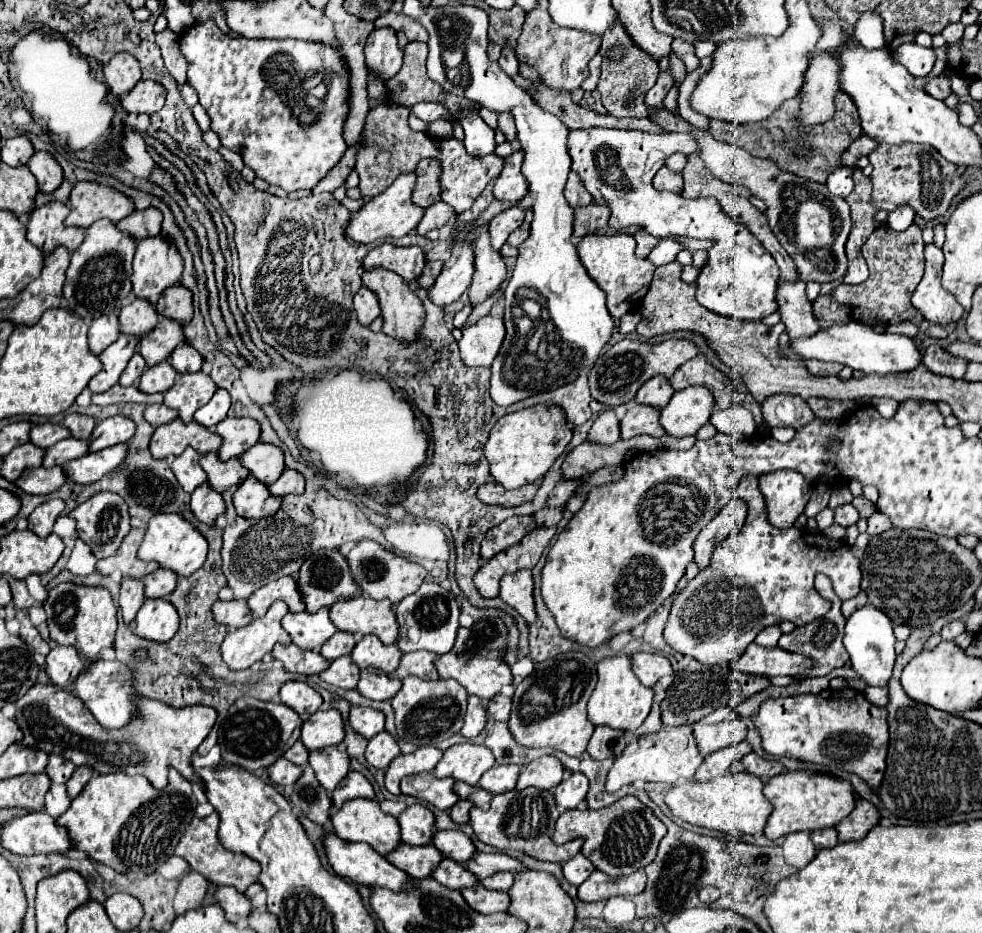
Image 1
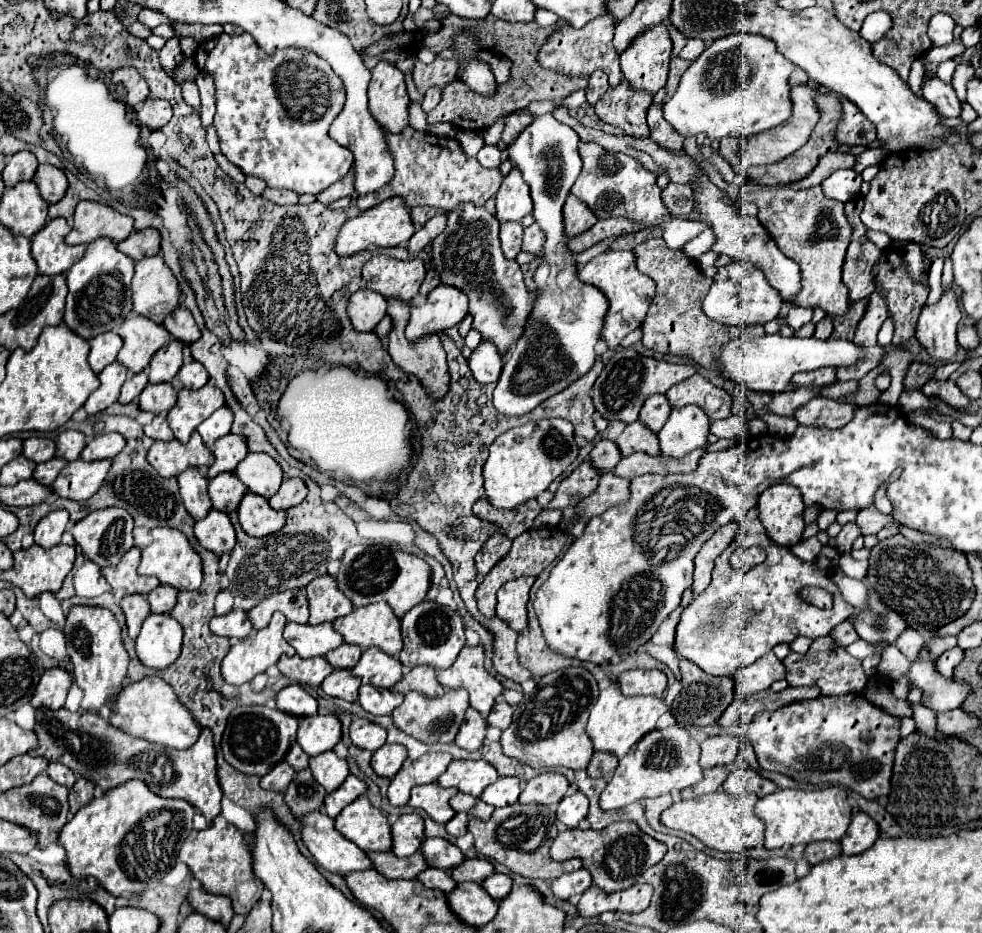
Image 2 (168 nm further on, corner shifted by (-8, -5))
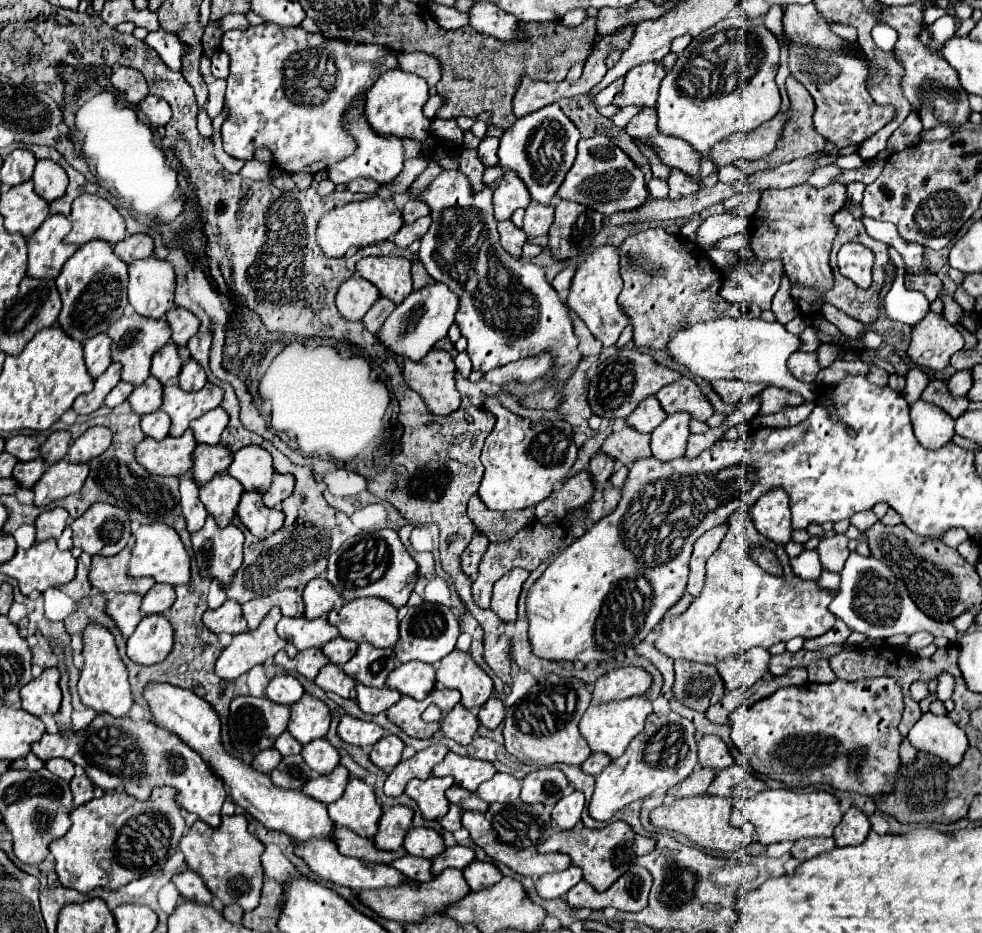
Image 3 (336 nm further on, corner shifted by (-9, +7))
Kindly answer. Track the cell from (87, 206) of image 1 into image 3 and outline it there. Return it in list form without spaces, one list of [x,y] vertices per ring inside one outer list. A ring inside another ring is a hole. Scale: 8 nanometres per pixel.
[[[81,194],[73,202],[73,210],[69,218],[73,222],[73,228],[65,236],[65,240],[77,246],[95,238],[117,244],[127,236],[123,216],[109,200],[101,196]]]

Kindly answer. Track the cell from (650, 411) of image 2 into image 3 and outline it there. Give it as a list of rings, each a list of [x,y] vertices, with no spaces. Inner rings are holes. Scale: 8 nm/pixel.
[[[647,396],[627,420],[639,432],[653,432],[665,420],[665,410],[655,396]]]

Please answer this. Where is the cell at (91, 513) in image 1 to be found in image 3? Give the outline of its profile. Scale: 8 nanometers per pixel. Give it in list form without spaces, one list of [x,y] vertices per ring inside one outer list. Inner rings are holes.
[[[97,502],[83,516],[73,520],[73,544],[91,556],[119,554],[129,544],[129,524],[129,514],[123,508]]]

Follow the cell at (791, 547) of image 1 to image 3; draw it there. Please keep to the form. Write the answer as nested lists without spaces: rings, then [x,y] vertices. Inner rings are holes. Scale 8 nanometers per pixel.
[[[733,512],[729,530],[717,552],[707,560],[707,580],[701,594],[679,616],[663,618],[663,634],[655,642],[657,650],[671,658],[687,658],[701,664],[717,664],[729,656],[743,654],[753,646],[771,648],[777,642],[789,642],[795,636],[815,638],[835,626],[835,616],[829,612],[833,590],[819,588],[817,580],[799,578],[789,564],[785,546],[773,544],[761,536],[749,512]],[[749,546],[769,546],[781,560],[785,580],[773,578],[751,560]]]

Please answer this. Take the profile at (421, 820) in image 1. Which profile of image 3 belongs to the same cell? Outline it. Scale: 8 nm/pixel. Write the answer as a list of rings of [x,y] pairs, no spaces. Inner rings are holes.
[[[393,806],[383,812],[381,826],[373,842],[381,850],[399,850],[411,826],[413,826],[413,810],[409,806]]]

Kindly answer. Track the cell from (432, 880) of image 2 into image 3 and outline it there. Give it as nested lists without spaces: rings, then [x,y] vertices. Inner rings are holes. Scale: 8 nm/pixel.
[[[405,856],[399,858],[395,862],[391,862],[393,868],[397,868],[399,872],[403,872],[405,876],[419,880],[419,882],[429,882],[433,880],[433,872],[431,872],[431,860],[427,858],[419,858],[419,856]]]

